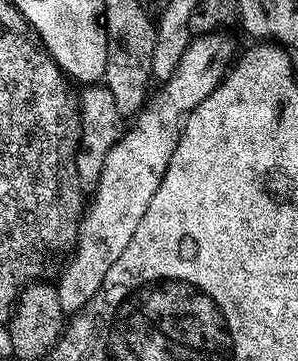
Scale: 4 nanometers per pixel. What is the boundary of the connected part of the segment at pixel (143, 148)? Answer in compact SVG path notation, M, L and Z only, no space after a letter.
M216 31L196 36L189 43L185 55L181 55L181 63L177 63L173 75L158 86L156 93L154 90L150 94L145 107L139 110L133 121L135 126L132 129L130 126L113 151L109 151L101 179L93 187L92 193L95 194L92 197L90 194L89 204L83 210L75 251L55 285L64 314L80 313L94 297L99 296L105 275L109 275L113 263L121 259L121 251L129 247L129 239L133 239L137 223L141 223L149 202L153 195L157 195L157 187L169 167L169 159L177 147L187 114L218 87L236 56L235 41L227 33L230 32Z

